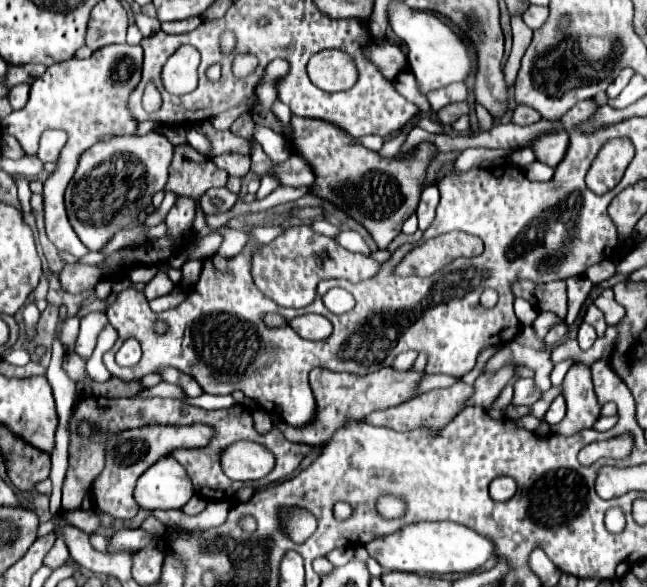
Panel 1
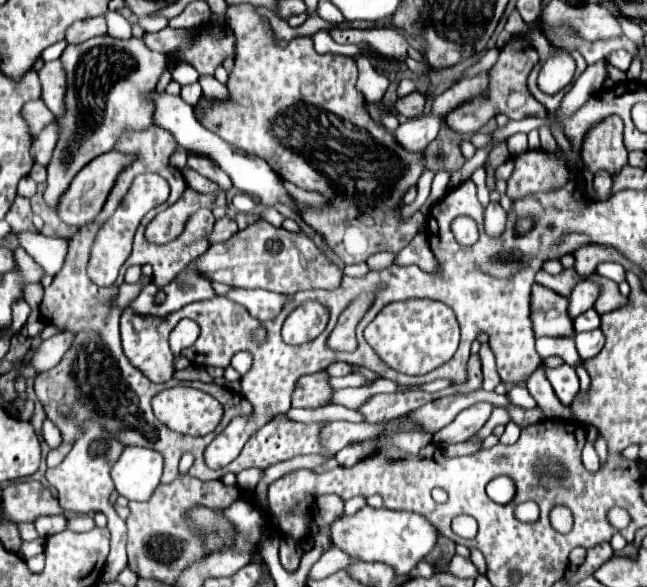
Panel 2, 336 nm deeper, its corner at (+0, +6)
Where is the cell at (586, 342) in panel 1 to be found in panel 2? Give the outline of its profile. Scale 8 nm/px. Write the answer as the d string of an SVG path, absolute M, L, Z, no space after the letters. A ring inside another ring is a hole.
M591 330L591 332L581 332L575 334L575 342L577 342L577 352L583 360L593 358L599 354L599 350L605 344L605 338L601 334L601 330Z

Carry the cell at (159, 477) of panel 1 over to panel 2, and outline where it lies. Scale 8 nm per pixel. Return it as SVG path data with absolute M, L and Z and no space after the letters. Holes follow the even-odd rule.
M127 446L111 468L115 490L127 500L145 502L151 498L163 474L163 458L157 450Z

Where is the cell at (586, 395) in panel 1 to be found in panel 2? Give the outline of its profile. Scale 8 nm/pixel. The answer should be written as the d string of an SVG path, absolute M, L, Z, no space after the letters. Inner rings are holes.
M533 284L531 288L531 324L535 338L541 336L573 336L573 320L567 316L567 298L561 294L555 294L551 288L545 288L541 284Z

